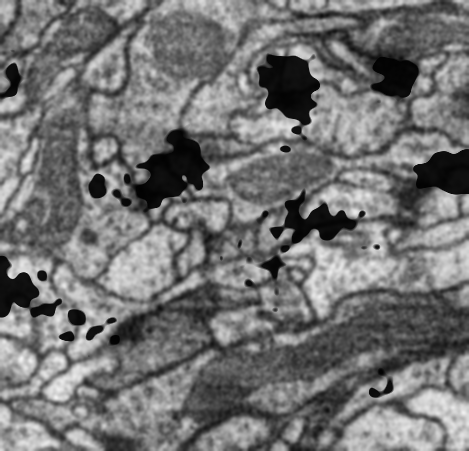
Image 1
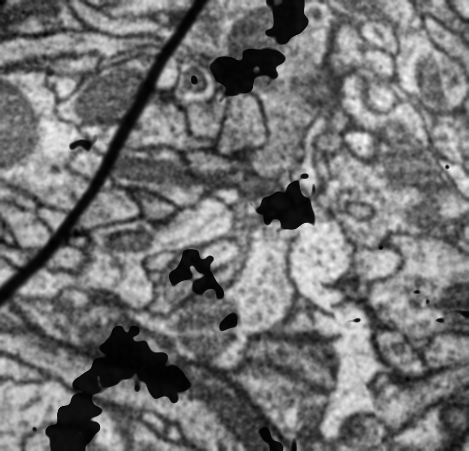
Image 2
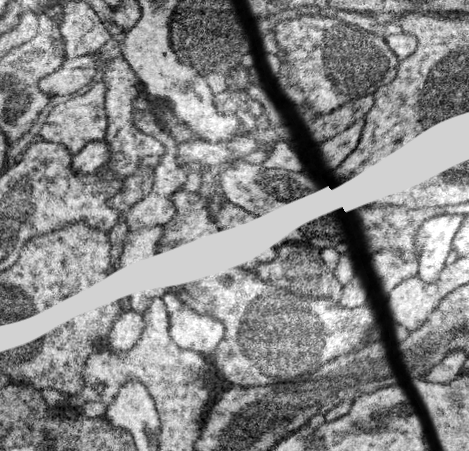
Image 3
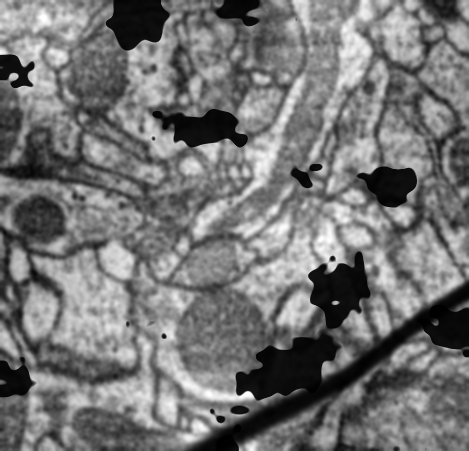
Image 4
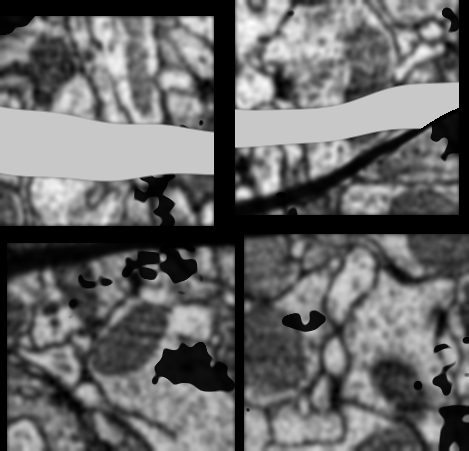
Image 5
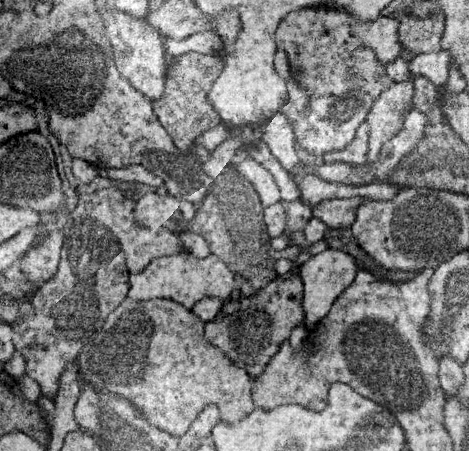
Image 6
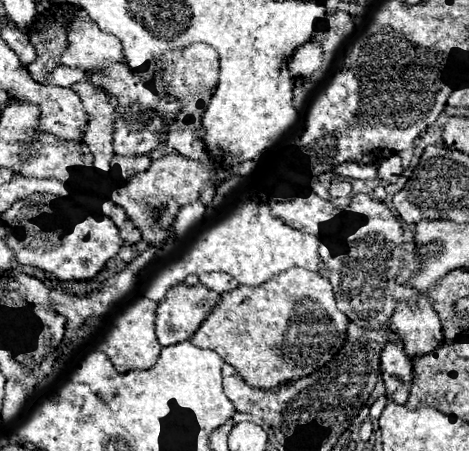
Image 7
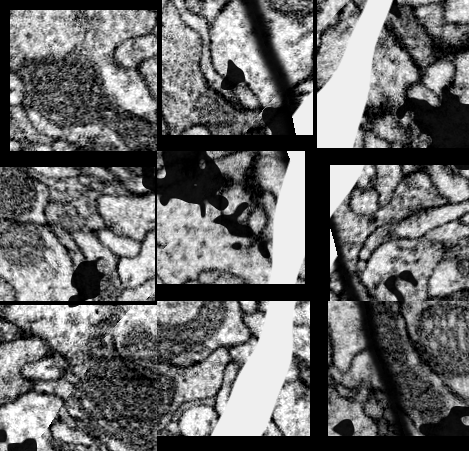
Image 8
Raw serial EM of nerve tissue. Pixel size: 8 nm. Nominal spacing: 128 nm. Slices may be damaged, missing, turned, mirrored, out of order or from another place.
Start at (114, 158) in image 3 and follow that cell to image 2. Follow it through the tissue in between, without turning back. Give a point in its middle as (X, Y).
(330, 142)

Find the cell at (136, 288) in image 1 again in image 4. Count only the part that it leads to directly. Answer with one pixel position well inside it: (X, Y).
(296, 318)

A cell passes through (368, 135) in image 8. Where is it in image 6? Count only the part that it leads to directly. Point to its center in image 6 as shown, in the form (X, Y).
(385, 117)

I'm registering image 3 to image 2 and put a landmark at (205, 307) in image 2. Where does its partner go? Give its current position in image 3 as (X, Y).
(279, 319)

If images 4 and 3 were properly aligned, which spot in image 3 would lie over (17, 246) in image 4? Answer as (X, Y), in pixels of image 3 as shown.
(434, 261)

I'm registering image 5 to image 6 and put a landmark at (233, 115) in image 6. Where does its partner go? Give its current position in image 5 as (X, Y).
(205, 195)

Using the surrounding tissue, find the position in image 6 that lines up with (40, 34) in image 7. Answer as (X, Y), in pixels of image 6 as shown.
(423, 39)

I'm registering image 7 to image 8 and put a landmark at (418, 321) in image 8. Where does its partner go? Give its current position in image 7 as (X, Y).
(58, 330)

